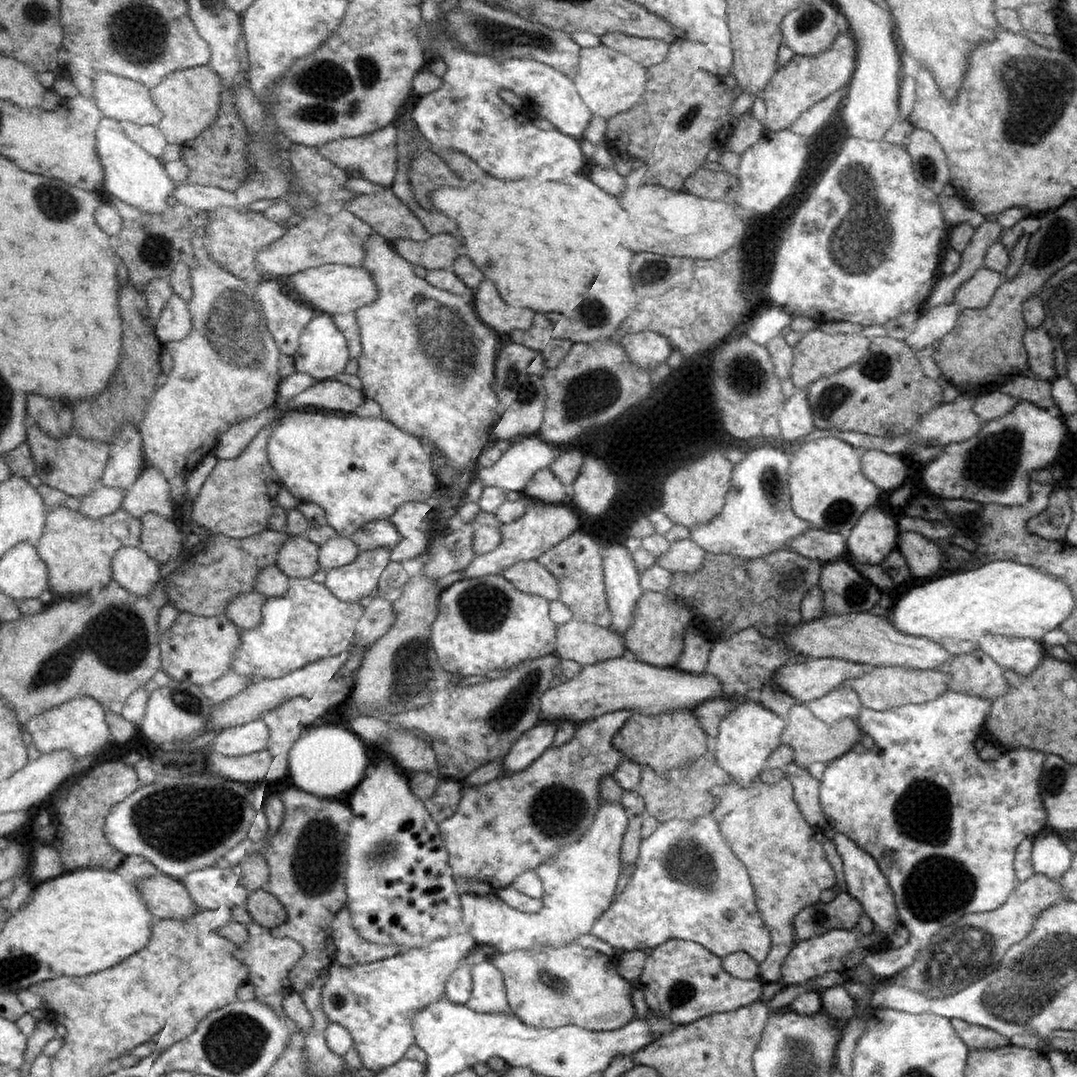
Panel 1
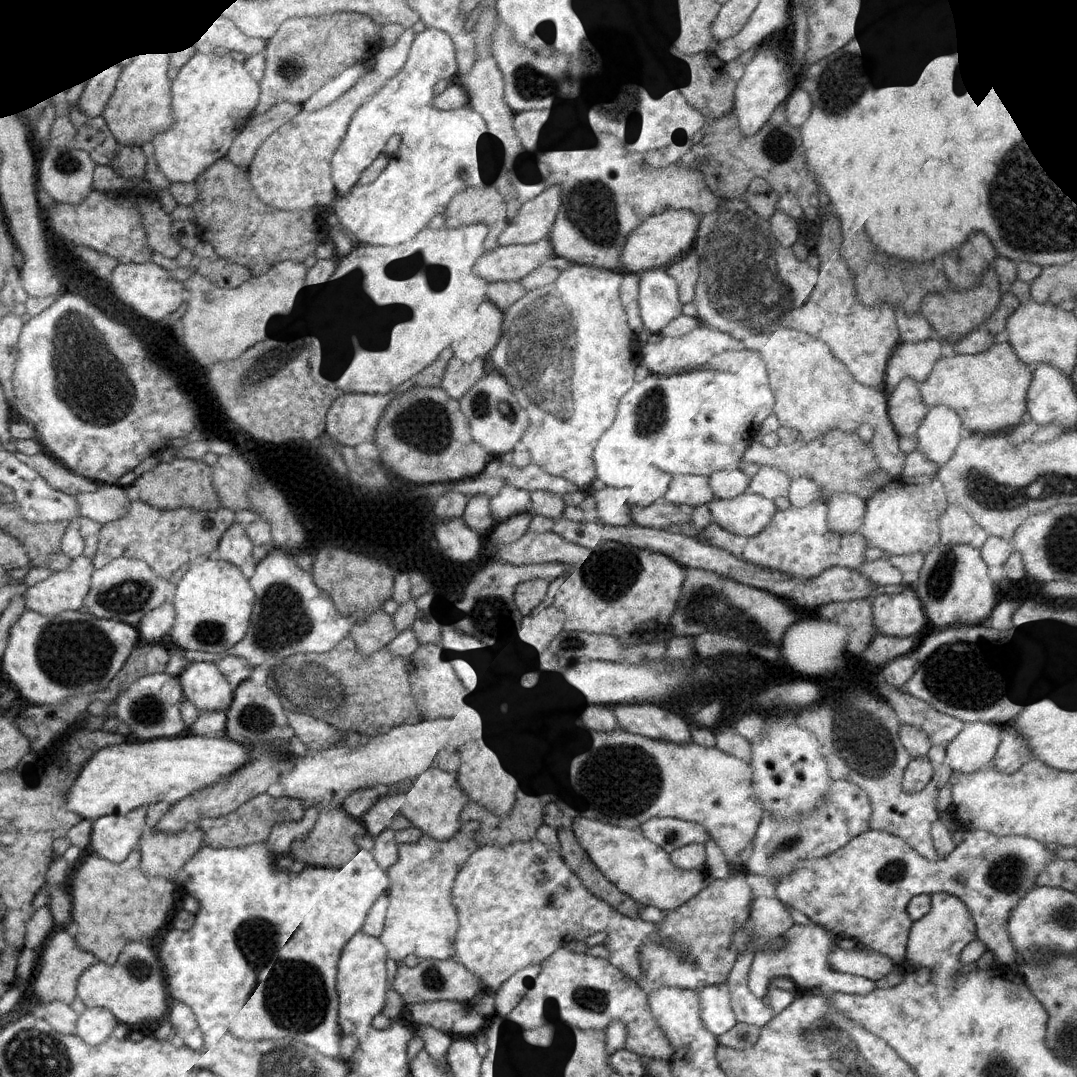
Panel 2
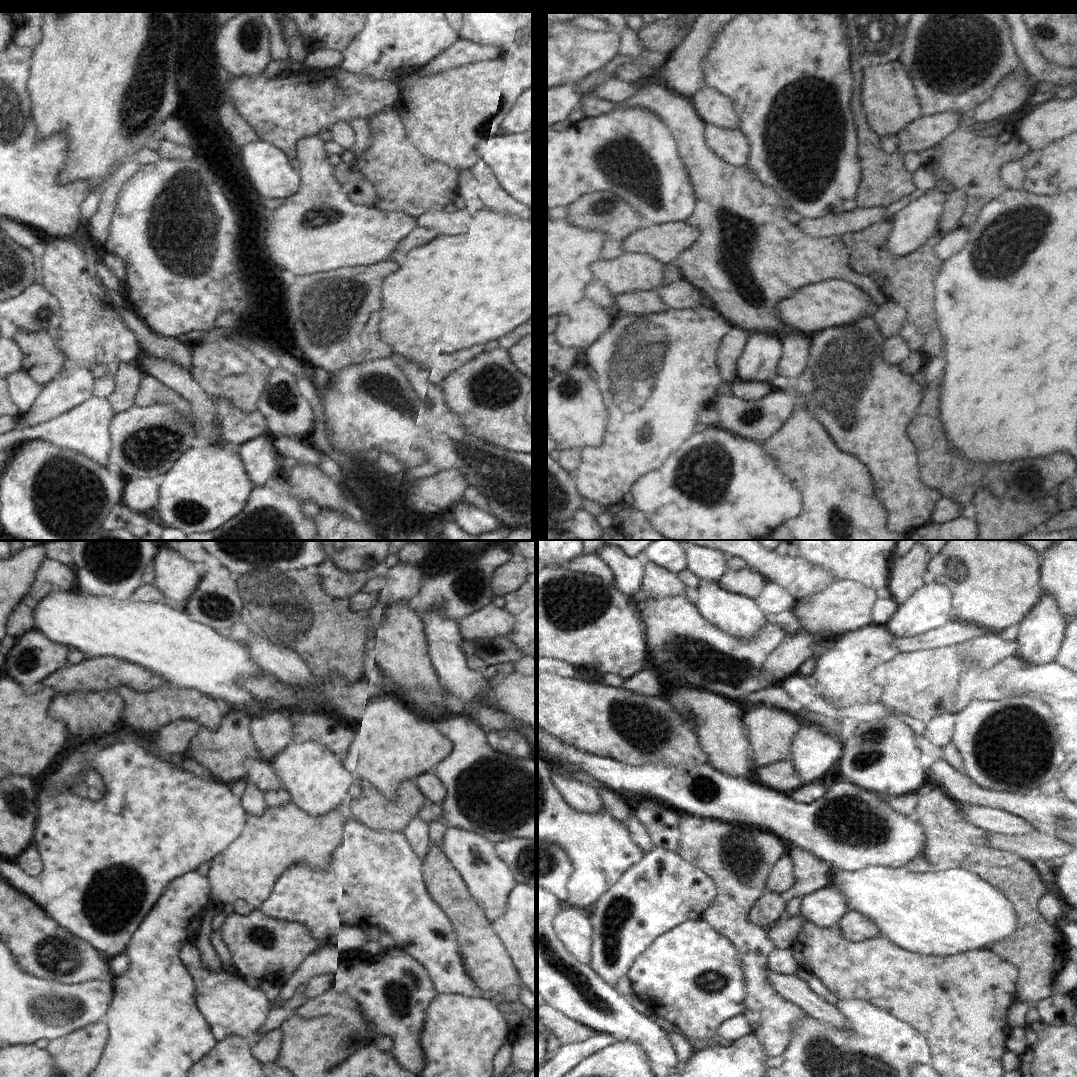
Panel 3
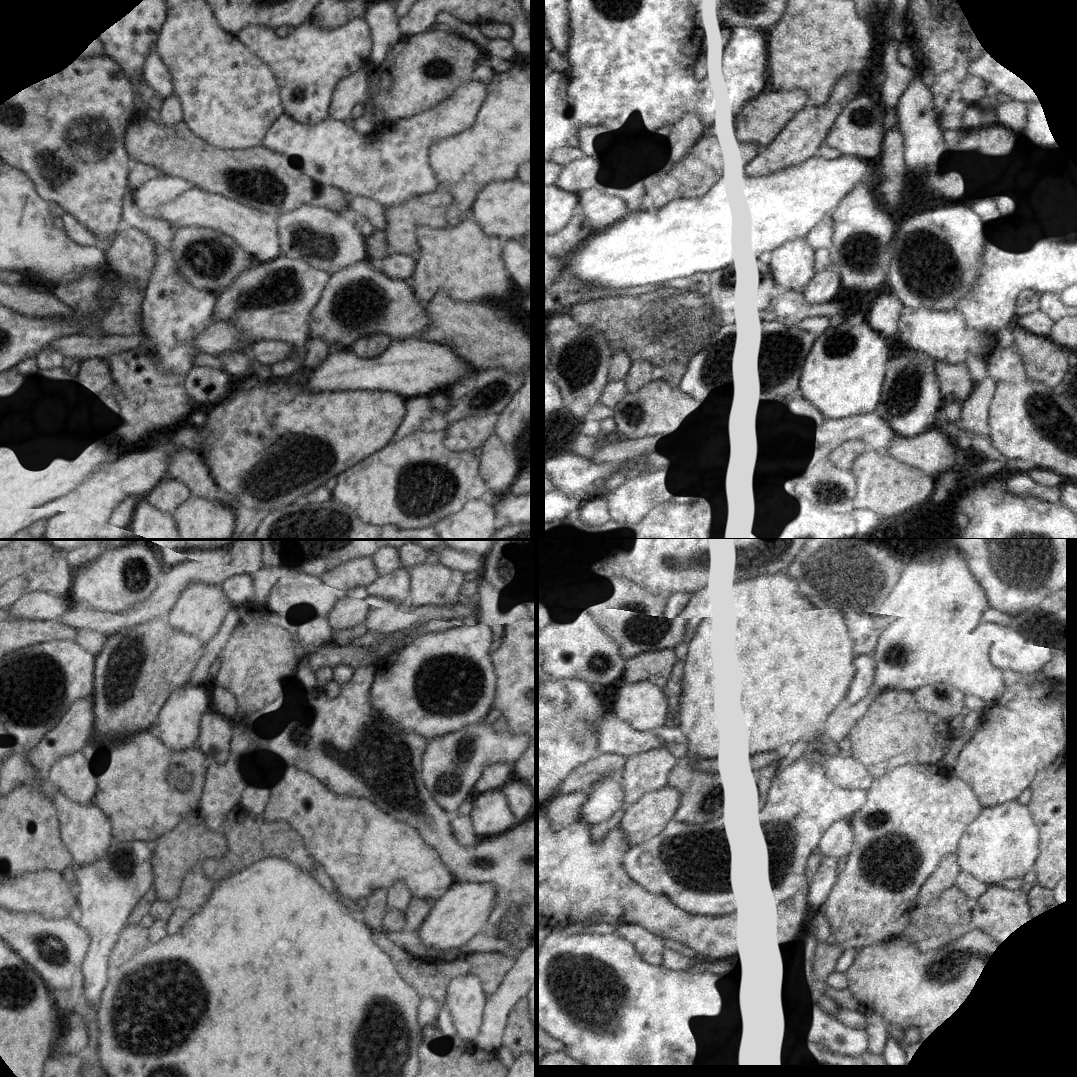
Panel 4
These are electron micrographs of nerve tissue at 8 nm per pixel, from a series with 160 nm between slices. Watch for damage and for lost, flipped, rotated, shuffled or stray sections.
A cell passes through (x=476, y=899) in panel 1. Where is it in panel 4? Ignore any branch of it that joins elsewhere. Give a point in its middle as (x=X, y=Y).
(x=330, y=241)

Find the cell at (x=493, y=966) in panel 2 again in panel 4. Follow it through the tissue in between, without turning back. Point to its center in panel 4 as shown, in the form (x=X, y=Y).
(x=388, y=170)

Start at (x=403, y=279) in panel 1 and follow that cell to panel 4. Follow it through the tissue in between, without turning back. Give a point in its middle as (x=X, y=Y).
(x=558, y=736)

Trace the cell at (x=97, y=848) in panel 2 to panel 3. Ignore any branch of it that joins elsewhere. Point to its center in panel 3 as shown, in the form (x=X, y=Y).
(x=35, y=657)

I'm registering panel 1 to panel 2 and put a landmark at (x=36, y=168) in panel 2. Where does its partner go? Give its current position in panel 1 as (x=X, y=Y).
(x=842, y=8)

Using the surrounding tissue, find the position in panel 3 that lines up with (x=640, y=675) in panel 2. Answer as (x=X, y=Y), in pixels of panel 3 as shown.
(x=569, y=702)

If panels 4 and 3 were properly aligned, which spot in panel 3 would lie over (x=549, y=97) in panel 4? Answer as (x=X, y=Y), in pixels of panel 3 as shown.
(x=222, y=865)

